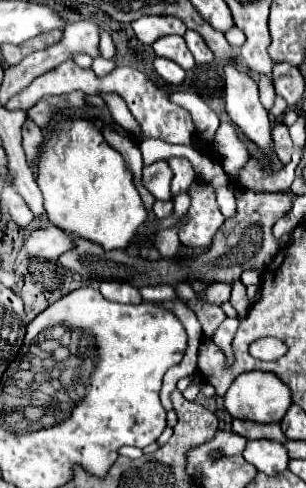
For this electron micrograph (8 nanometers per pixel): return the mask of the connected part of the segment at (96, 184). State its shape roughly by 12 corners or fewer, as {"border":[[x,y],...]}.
{"border":[[88,119],[52,125],[36,183],[54,225],[126,249],[146,223]]}

